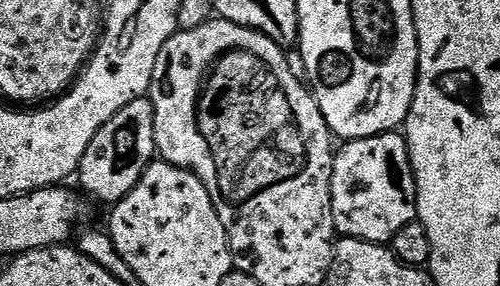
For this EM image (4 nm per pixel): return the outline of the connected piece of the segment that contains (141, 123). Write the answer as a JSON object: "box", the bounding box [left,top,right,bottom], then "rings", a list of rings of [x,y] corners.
{"box":[76,96,156,207],"rings":[[[149,96],[128,103],[128,107],[116,111],[116,115],[96,131],[96,139],[88,143],[88,151],[84,151],[84,159],[78,164],[76,174],[76,181],[82,184],[81,192],[87,198],[103,201],[107,207],[117,205],[133,191],[136,183],[140,183],[144,171],[155,160],[155,143],[156,127]]]}

